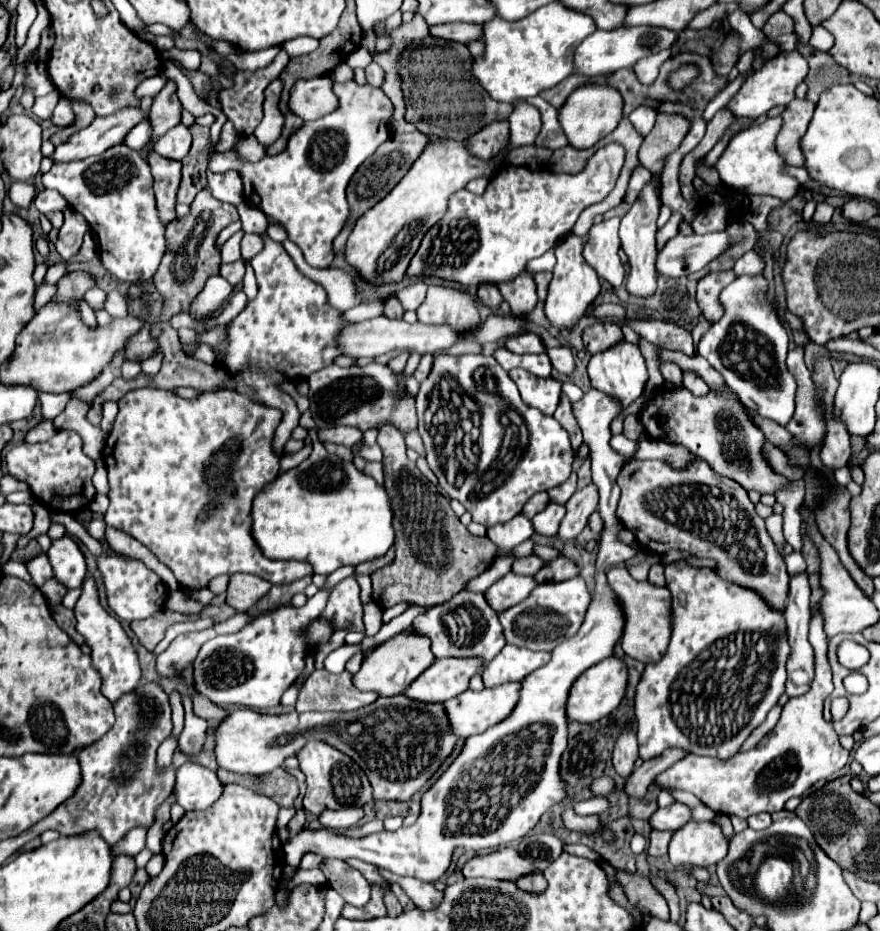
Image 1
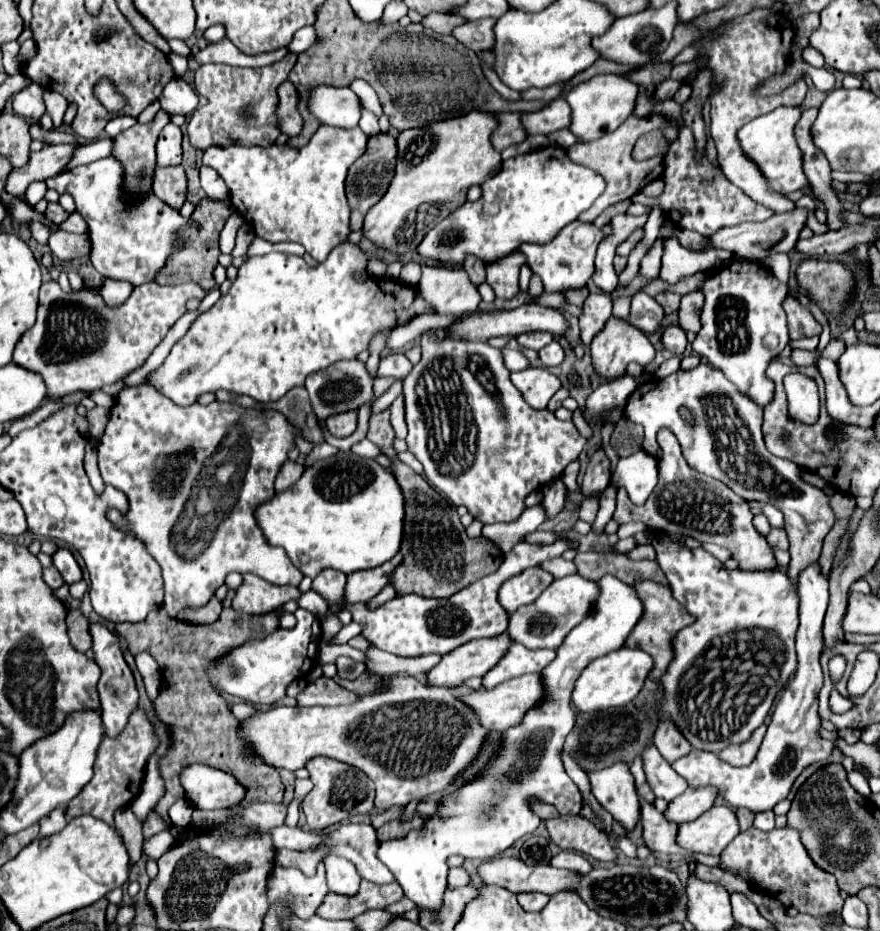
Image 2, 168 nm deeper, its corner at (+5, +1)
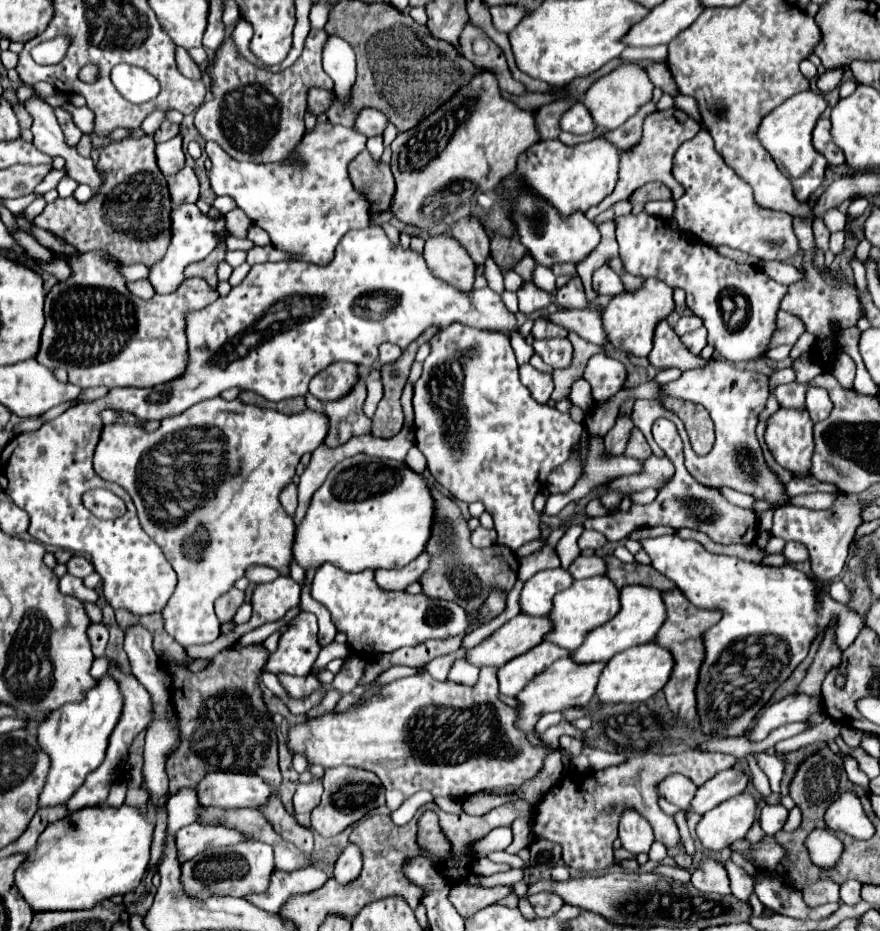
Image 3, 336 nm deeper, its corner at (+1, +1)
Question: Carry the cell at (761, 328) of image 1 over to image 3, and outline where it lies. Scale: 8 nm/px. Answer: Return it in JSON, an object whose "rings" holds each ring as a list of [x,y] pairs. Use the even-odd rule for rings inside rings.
{"rings":[[[626,214],[618,216],[616,220],[616,238],[620,244],[620,258],[626,270],[634,276],[656,276],[672,288],[682,288],[686,292],[686,306],[702,318],[708,330],[708,344],[728,362],[750,362],[760,360],[768,348],[772,334],[776,332],[776,312],[780,308],[780,300],[786,294],[788,286],[778,284],[758,266],[750,264],[736,264],[730,258],[718,256],[714,248],[702,246],[700,242],[692,240],[684,232],[670,232],[668,222],[648,214]]]}

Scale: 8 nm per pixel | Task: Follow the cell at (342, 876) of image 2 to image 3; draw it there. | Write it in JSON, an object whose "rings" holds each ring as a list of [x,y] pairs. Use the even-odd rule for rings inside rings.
{"rings":[[[348,844],[346,850],[340,854],[340,858],[334,864],[334,878],[340,884],[348,884],[358,878],[362,870],[362,856],[360,850],[354,844]]]}

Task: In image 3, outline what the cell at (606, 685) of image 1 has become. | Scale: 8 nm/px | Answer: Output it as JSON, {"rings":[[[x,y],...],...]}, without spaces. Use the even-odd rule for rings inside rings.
{"rings":[[[644,644],[644,646],[632,646],[616,656],[612,656],[598,680],[596,686],[596,698],[600,704],[634,704],[634,702],[646,702],[648,698],[652,698],[658,690],[662,690],[662,686],[668,682],[670,672],[672,672],[674,660],[672,656],[656,646],[656,644]]]}

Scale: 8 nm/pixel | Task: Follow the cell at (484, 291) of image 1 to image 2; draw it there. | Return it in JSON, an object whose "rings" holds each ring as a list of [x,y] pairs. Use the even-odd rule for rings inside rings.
{"rings":[[[466,256],[466,260],[464,260],[464,270],[468,272],[470,280],[472,280],[476,286],[486,280],[486,266],[484,266],[484,262],[482,262],[478,256]]]}

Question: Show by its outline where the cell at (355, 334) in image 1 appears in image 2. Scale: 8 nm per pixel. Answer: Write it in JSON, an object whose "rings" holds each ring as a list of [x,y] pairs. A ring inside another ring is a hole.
{"rings":[[[526,304],[526,306],[520,306],[516,310],[502,310],[502,312],[496,312],[496,314],[480,314],[480,316],[470,316],[462,322],[456,322],[450,326],[450,332],[456,336],[456,338],[462,338],[464,340],[490,340],[492,336],[518,336],[522,332],[536,332],[536,330],[542,330],[542,332],[552,332],[552,334],[558,334],[558,336],[564,336],[568,332],[570,324],[568,320],[564,318],[564,314],[560,310],[554,310],[554,308],[544,308],[544,306],[536,306],[536,304]]]}

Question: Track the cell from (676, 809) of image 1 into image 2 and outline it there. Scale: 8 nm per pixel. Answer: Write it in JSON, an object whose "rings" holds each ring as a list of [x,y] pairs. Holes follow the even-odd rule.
{"rings":[[[688,788],[682,796],[670,802],[666,810],[666,820],[672,820],[676,824],[692,822],[698,816],[702,816],[706,810],[710,810],[716,802],[716,788]]]}

